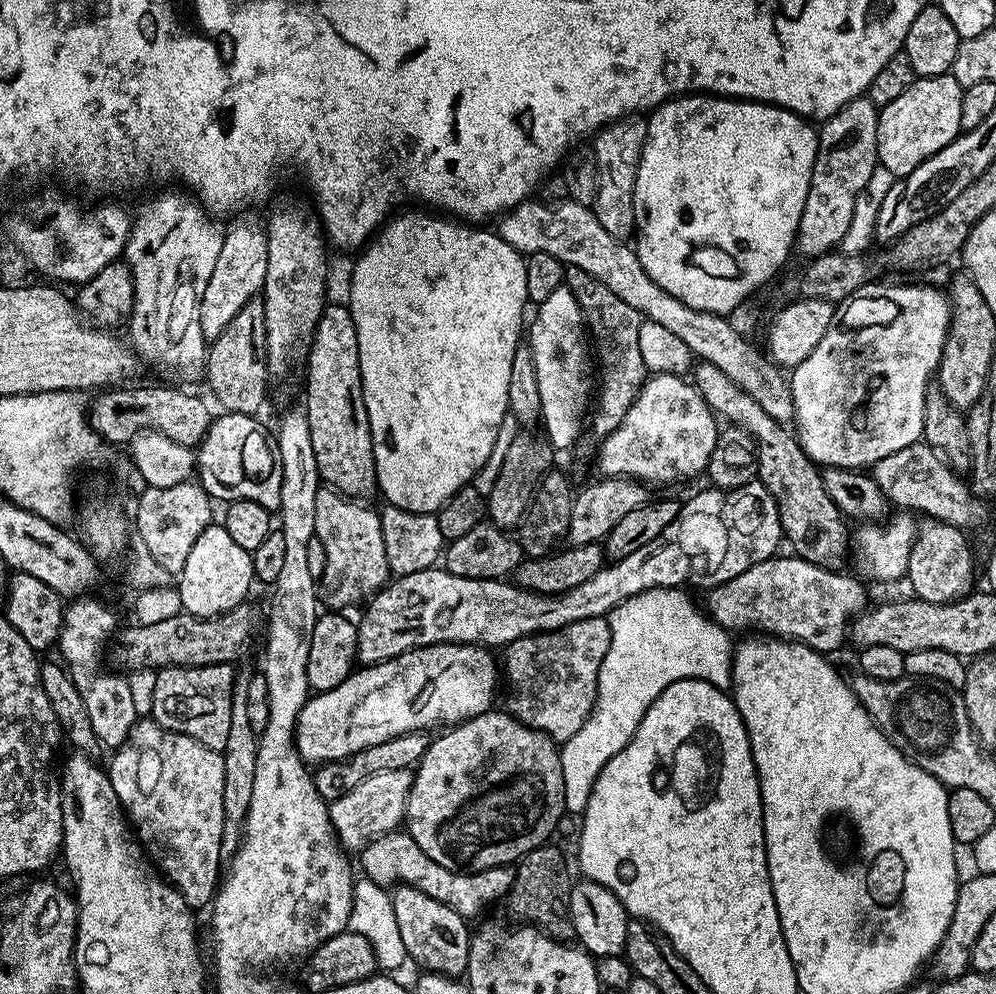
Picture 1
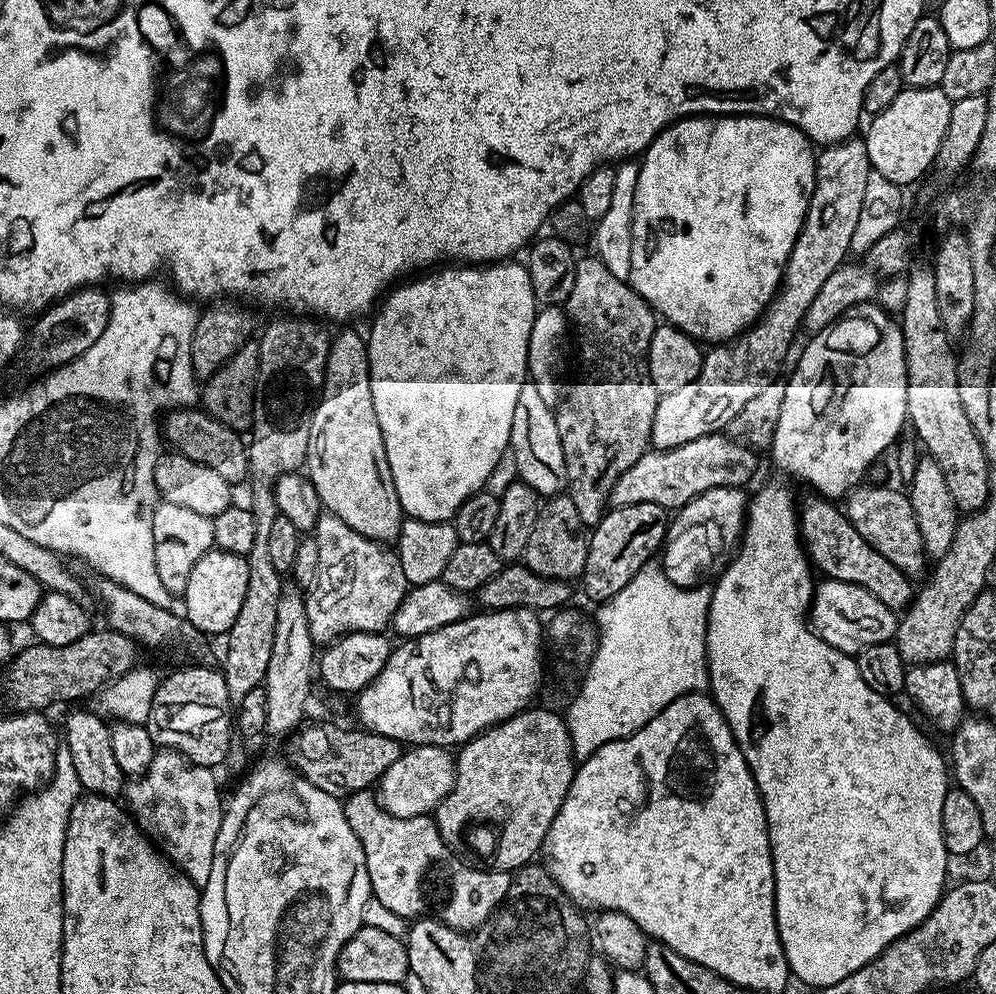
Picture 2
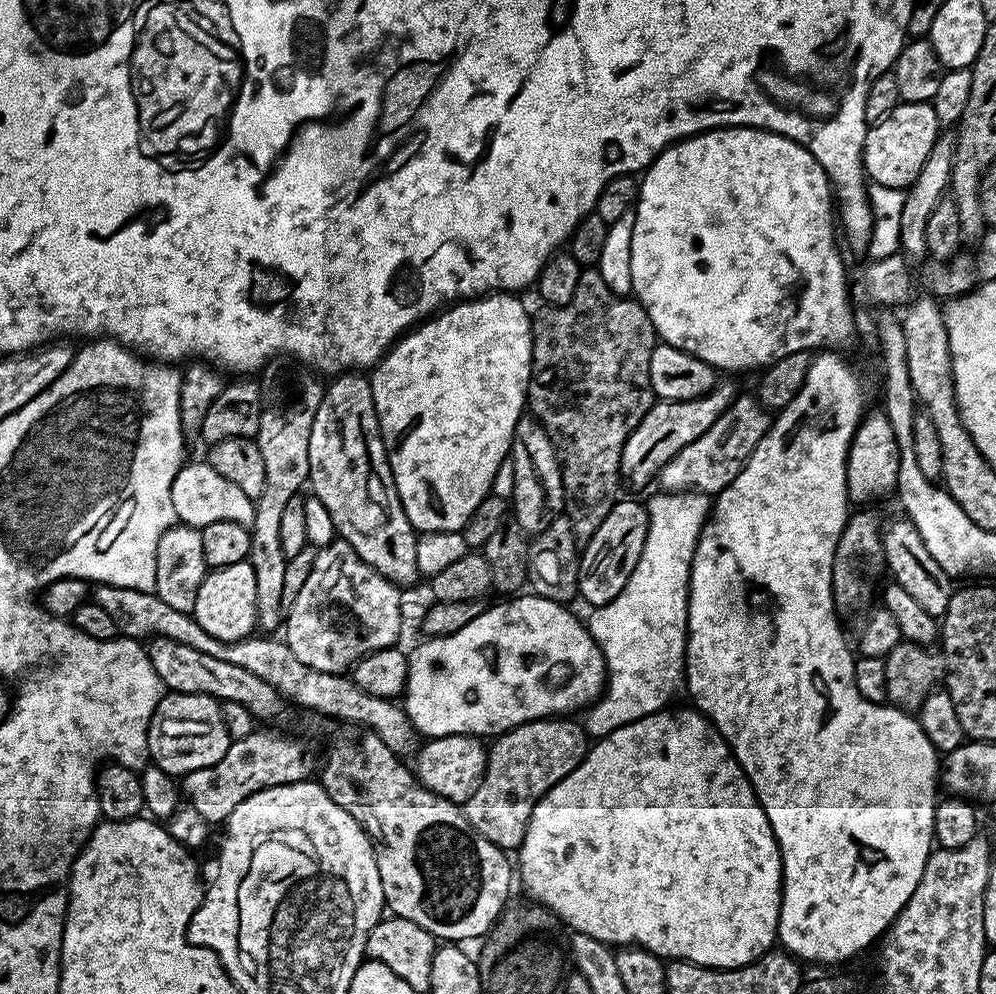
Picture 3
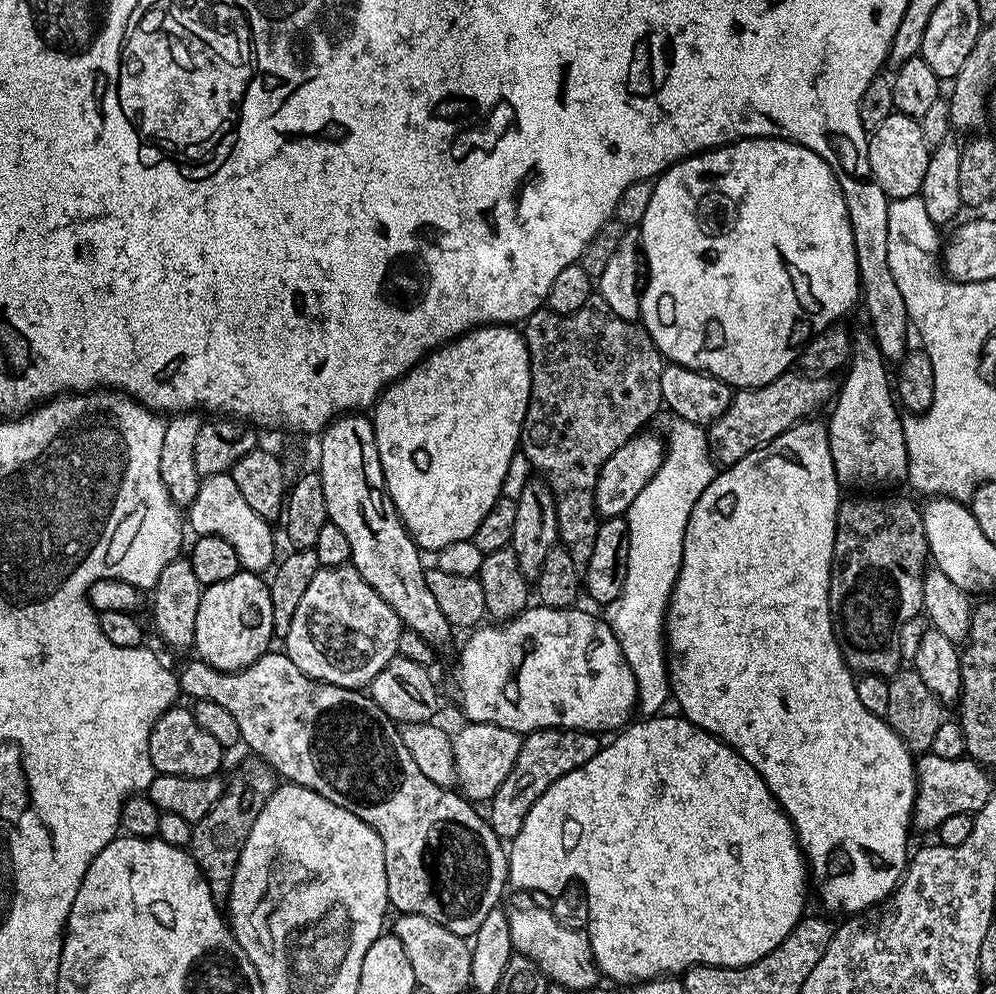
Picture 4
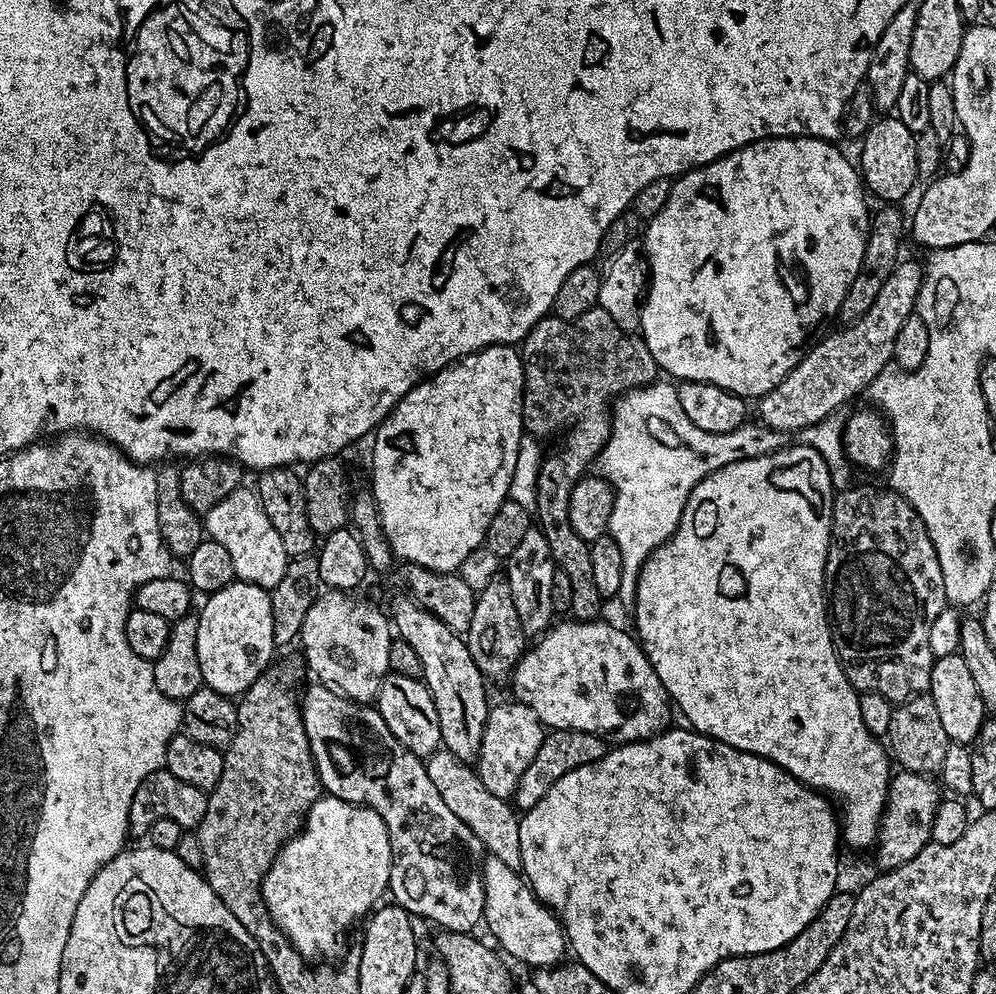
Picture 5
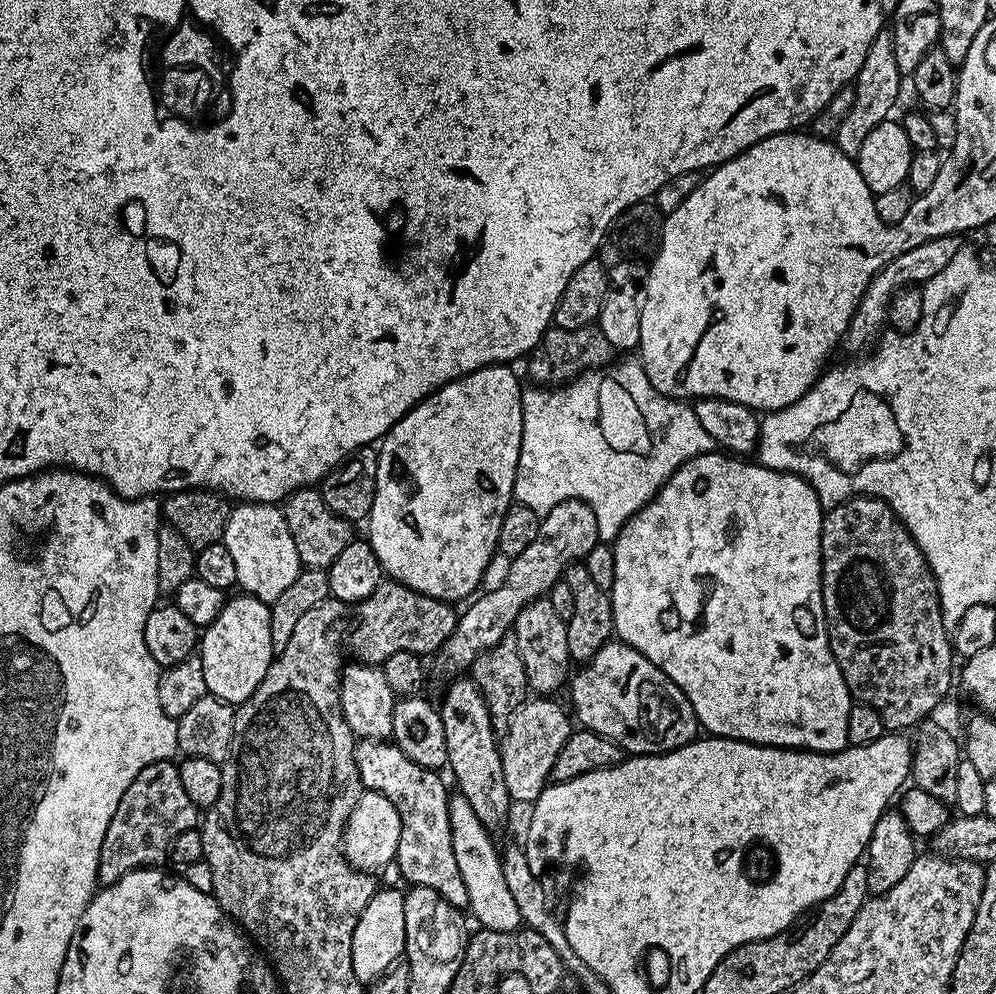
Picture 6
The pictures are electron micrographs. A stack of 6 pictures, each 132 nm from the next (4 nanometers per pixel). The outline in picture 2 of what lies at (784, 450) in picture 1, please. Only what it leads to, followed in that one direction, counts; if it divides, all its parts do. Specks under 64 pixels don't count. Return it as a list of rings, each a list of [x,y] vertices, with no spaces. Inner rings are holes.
[[[808,494],[804,501],[798,504],[798,519],[800,521],[800,539],[804,551],[808,553],[809,561],[817,573],[830,580],[850,582],[854,586],[862,586],[862,590],[870,590],[878,602],[893,610],[907,609],[914,599],[913,581],[894,562],[882,558],[858,530],[849,522],[843,511],[836,509],[833,501],[819,495]]]

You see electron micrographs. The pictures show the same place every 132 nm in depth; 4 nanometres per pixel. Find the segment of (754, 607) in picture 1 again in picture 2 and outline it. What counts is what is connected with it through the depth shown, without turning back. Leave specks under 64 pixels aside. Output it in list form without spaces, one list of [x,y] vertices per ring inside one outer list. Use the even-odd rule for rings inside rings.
[[[821,579],[812,593],[810,624],[820,637],[834,650],[855,654],[866,650],[866,646],[889,643],[895,637],[898,616],[893,609],[887,608],[870,590],[854,586],[841,580]]]

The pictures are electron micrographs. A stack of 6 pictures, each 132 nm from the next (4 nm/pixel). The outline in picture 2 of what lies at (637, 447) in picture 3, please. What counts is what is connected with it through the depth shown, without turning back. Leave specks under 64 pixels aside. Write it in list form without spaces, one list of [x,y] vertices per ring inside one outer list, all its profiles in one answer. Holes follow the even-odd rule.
[[[849,138],[819,149],[814,194],[810,198],[802,230],[790,250],[790,258],[784,263],[784,279],[781,280],[776,295],[772,297],[771,304],[764,309],[760,319],[747,332],[731,342],[717,343],[704,352],[704,365],[694,382],[661,395],[652,423],[650,444],[653,449],[677,448],[686,442],[694,442],[694,438],[723,433],[731,425],[738,410],[742,410],[746,402],[753,400],[764,387],[770,386],[770,382],[781,375],[780,367],[788,356],[788,343],[795,338],[796,327],[801,327],[806,310],[810,310],[810,302],[814,302],[814,294],[818,294],[822,282],[826,282],[826,278],[830,278],[830,274],[834,274],[834,270],[838,270],[849,259],[854,230],[858,226],[858,214],[862,214],[862,202],[866,198],[866,182],[871,172],[872,163],[868,160],[863,139]]]

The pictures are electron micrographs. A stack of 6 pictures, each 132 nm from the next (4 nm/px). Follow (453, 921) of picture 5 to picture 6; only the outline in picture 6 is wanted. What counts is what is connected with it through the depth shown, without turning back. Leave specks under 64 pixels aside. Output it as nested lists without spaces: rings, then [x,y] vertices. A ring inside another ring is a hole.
[[[360,740],[356,746],[356,769],[360,775],[360,783],[369,792],[377,792],[386,798],[390,798],[390,802],[394,802],[394,810],[398,810],[398,818],[402,824],[402,834],[398,838],[398,850],[394,861],[395,867],[400,867],[400,872],[409,881],[409,885],[417,888],[429,888],[438,894],[442,894],[442,898],[446,898],[446,902],[450,902],[458,909],[463,909],[467,905],[466,898],[466,882],[462,882],[462,874],[458,874],[458,862],[454,862],[454,842],[450,842],[450,816],[448,814],[448,798],[450,795],[449,789],[444,789],[444,780],[440,777],[439,771],[423,768],[418,766],[418,762],[410,762],[410,758],[406,758],[406,754],[402,754],[402,750],[396,747],[395,743],[385,742],[383,740]]]

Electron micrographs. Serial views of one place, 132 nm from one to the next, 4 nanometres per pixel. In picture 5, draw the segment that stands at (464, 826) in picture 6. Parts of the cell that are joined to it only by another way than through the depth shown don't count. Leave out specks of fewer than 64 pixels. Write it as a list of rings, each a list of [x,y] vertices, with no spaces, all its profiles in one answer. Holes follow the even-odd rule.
[[[485,855],[482,860],[484,874],[484,918],[488,932],[497,940],[505,953],[529,964],[529,969],[553,967],[565,959],[566,937],[564,929],[551,908],[538,899],[527,879],[517,869],[506,866],[496,856]]]

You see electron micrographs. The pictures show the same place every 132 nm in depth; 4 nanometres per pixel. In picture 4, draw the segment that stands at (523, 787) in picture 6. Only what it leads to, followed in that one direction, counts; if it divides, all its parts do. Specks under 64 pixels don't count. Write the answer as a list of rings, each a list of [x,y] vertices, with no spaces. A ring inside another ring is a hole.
[[[468,722],[463,726],[465,728],[460,733],[455,733],[452,736],[456,784],[459,791],[469,801],[491,801],[492,795],[498,790],[498,786],[502,786],[502,782],[506,782],[506,778],[518,758],[522,739],[521,733],[506,730],[506,726],[494,726],[493,724]]]

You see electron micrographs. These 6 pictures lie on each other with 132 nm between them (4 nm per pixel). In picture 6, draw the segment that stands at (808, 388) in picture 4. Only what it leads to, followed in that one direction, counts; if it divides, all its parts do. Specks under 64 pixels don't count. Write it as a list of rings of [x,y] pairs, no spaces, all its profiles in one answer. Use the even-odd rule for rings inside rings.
[[[943,236],[934,238],[930,242],[922,242],[922,246],[914,246],[914,250],[898,254],[889,264],[880,271],[866,286],[862,294],[862,302],[854,314],[854,318],[848,327],[848,334],[844,337],[842,344],[852,352],[860,352],[863,348],[871,349],[877,343],[878,337],[885,331],[888,319],[888,304],[900,288],[909,286],[923,286],[928,283],[934,274],[942,274],[946,266],[950,266],[950,258],[958,254],[962,247],[960,236]]]

